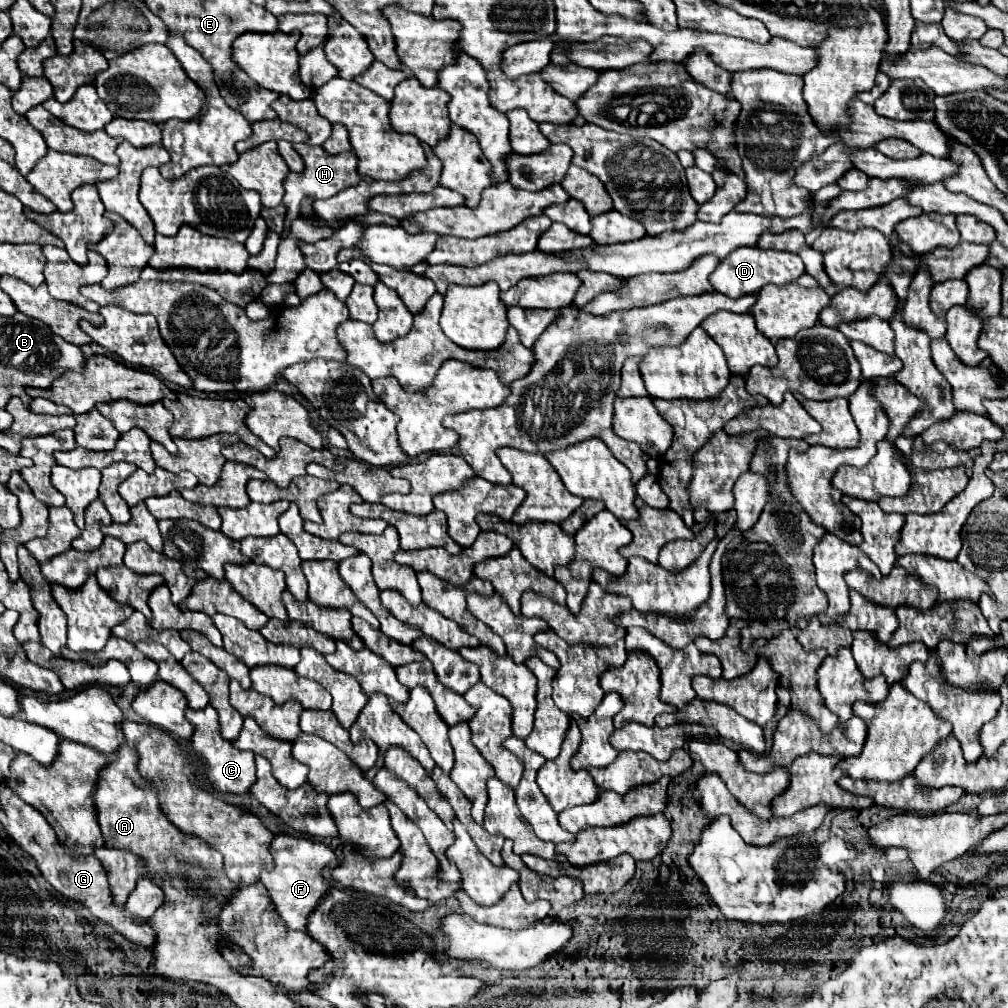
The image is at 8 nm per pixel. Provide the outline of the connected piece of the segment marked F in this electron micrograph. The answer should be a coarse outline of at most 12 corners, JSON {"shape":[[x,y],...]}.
{"shape":[[276,836],[260,882],[280,918],[306,932],[332,890],[336,854],[318,840]]}

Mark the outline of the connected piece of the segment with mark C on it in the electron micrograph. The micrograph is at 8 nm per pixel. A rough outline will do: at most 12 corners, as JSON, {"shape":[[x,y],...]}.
{"shape":[[186,710],[192,748],[220,792],[246,794],[254,754],[220,734],[218,714]]}

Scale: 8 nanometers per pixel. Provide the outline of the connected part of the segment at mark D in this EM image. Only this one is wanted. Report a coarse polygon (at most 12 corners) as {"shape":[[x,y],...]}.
{"shape":[[738,248],[710,274],[728,298],[804,274],[798,254]]}

